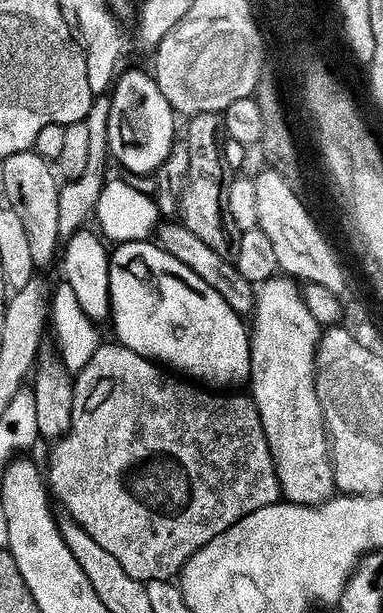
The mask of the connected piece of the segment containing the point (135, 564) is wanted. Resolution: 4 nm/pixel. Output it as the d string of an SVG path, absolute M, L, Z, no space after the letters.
M117 341L103 342L88 365L81 367L73 376L74 396L72 397L72 417L70 431L53 444L50 451L50 475L48 474L48 490L55 500L62 502L62 507L69 518L75 519L128 573L128 577L136 577L143 581L151 579L173 580L181 572L182 567L212 537L220 537L224 529L236 525L240 517L256 509L264 509L264 505L279 502L282 486L276 475L276 465L272 461L272 453L268 449L268 437L264 433L264 425L260 421L260 413L256 409L253 398L249 394L218 395L210 389L203 389L169 370L163 369L152 359L145 359L140 353L122 346Z

